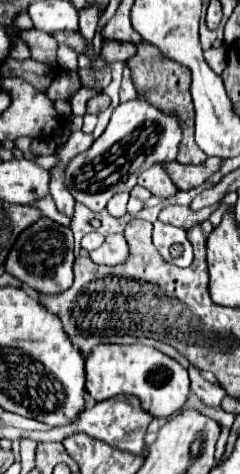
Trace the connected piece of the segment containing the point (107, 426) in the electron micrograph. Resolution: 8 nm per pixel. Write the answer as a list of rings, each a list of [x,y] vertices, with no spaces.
[[[113,397],[109,401],[101,401],[95,403],[89,409],[83,409],[69,425],[65,427],[49,427],[43,433],[37,433],[37,441],[63,441],[65,437],[73,435],[73,433],[81,433],[81,429],[91,435],[93,439],[105,441],[107,445],[113,445],[115,449],[121,451],[129,451],[135,453],[139,457],[147,457],[147,445],[145,445],[145,433],[147,433],[147,425],[151,423],[151,415],[147,411],[141,409],[139,399],[133,397]]]

